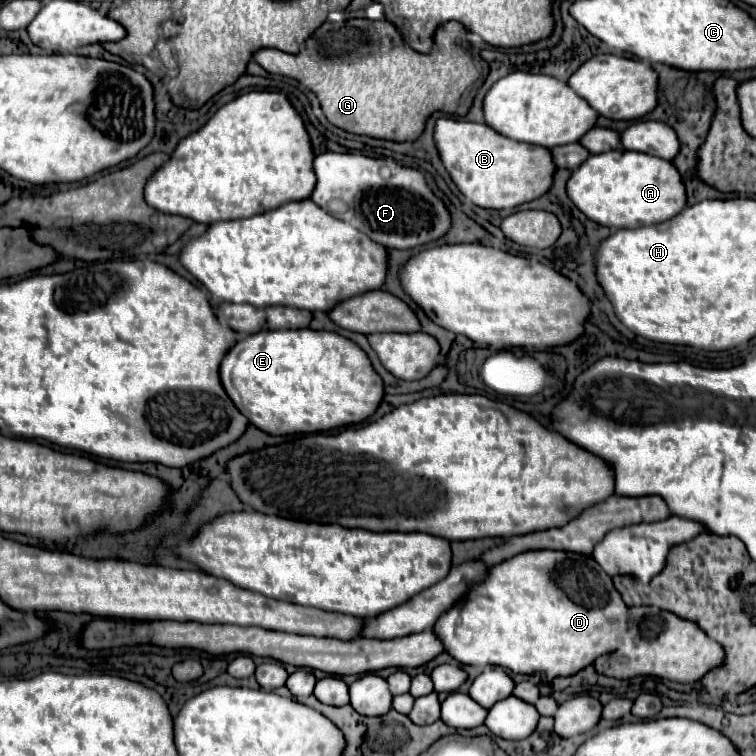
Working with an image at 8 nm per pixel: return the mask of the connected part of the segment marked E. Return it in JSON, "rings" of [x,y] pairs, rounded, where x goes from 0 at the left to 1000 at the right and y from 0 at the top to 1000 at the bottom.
{"rings":[[[347,435],[312,451],[294,472],[291,504],[328,557],[357,575],[421,573],[476,560],[497,544],[508,522],[505,501],[471,454],[415,435]]]}

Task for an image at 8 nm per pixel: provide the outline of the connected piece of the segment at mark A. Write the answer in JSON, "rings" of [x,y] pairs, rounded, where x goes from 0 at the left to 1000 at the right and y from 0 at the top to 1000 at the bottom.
{"rings":[[[828,197],[780,205],[757,226],[749,255],[778,290],[812,303],[839,303],[884,292],[907,271],[907,250],[886,213]]]}

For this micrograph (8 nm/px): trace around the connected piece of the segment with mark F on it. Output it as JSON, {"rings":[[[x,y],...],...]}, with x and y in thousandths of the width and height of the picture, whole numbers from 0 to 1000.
{"rings":[[[426,202],[415,208],[415,229],[418,245],[410,263],[426,274],[431,282],[442,284],[450,292],[463,295],[468,303],[487,311],[492,319],[521,327],[521,329],[542,329],[550,324],[569,321],[585,313],[595,303],[595,282],[587,269],[566,250],[563,237],[556,226],[526,218],[521,210],[489,210],[476,202]]]}

